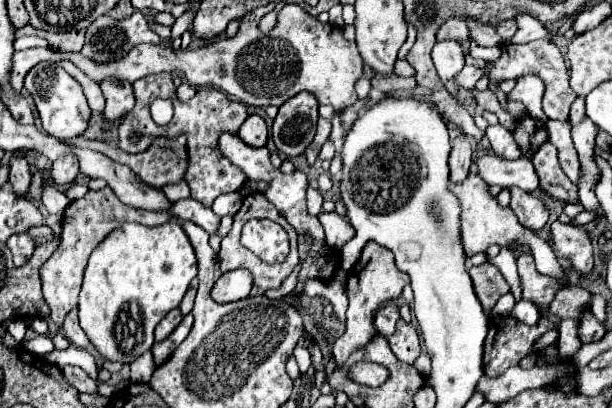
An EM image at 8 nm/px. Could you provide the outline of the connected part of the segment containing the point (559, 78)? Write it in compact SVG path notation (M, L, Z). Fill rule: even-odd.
M538 39L526 45L502 45L504 53L498 61L494 61L494 69L490 71L490 79L492 81L504 81L504 79L520 79L528 73L534 73L538 77L544 79L546 83L546 93L542 99L542 109L546 111L548 119L556 119L556 121L568 121L568 111L572 101L576 99L576 93L572 93L572 87L568 83L568 69L564 63L564 57L560 53L560 49L548 41L548 39Z

